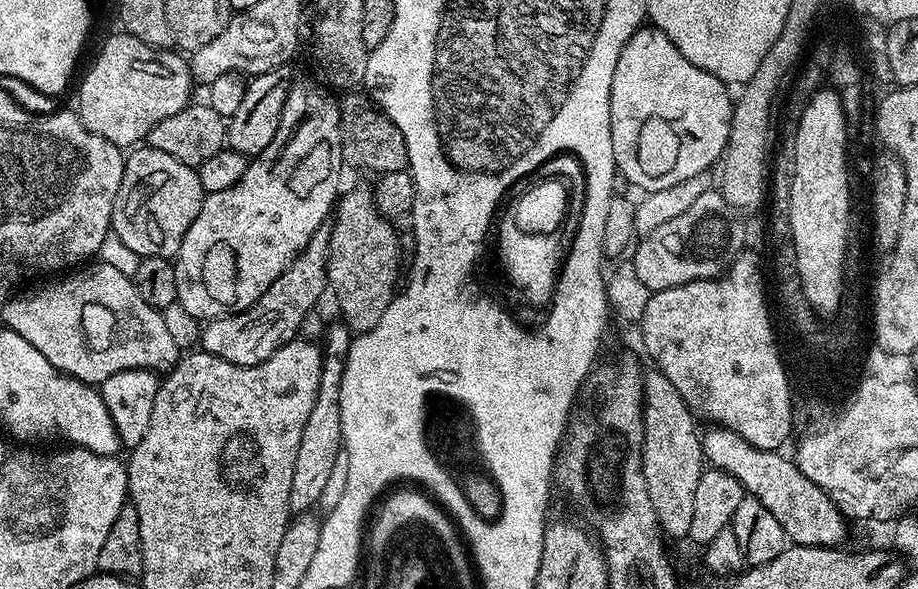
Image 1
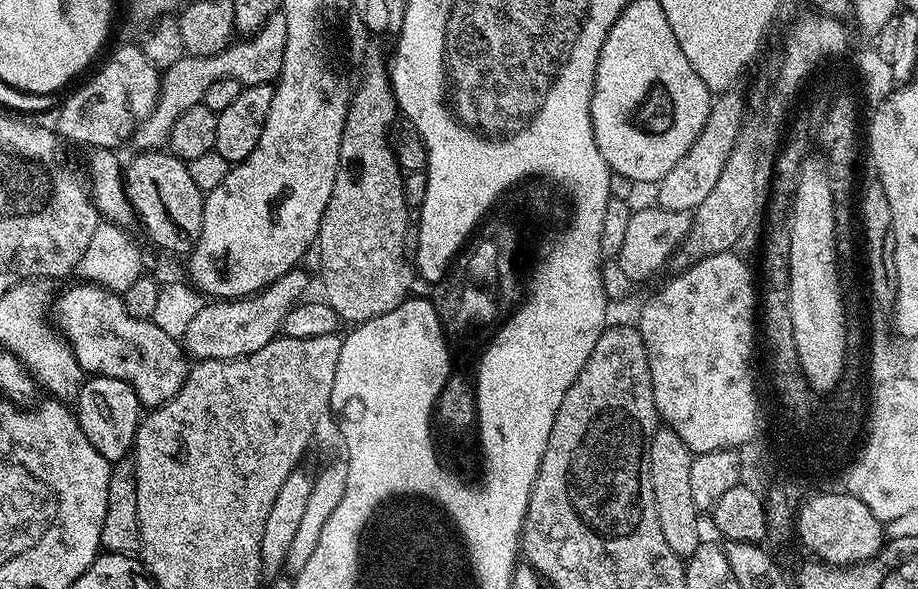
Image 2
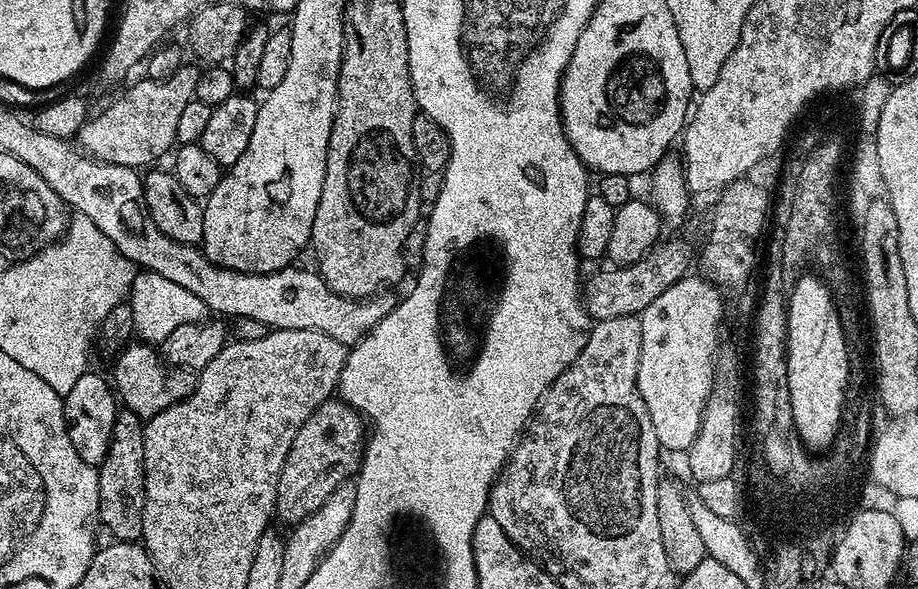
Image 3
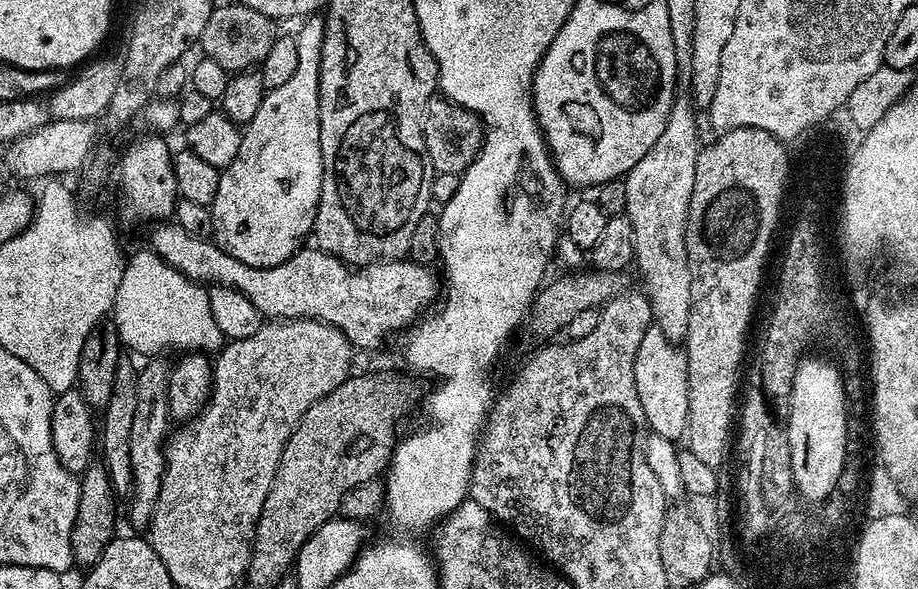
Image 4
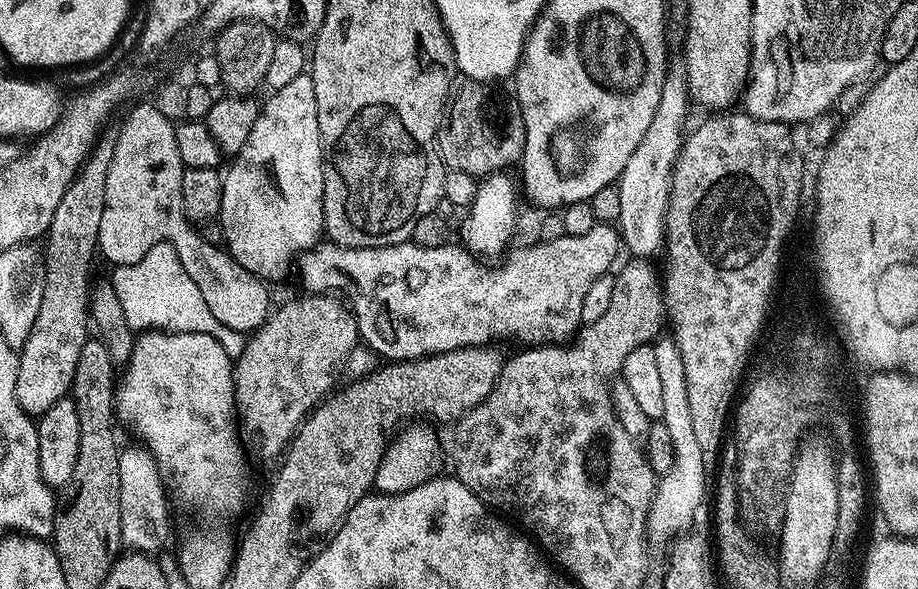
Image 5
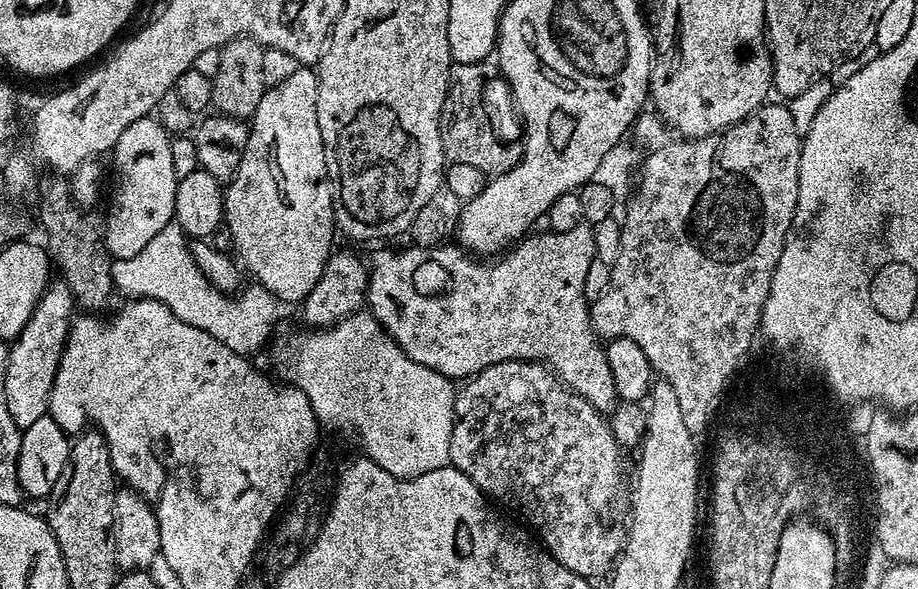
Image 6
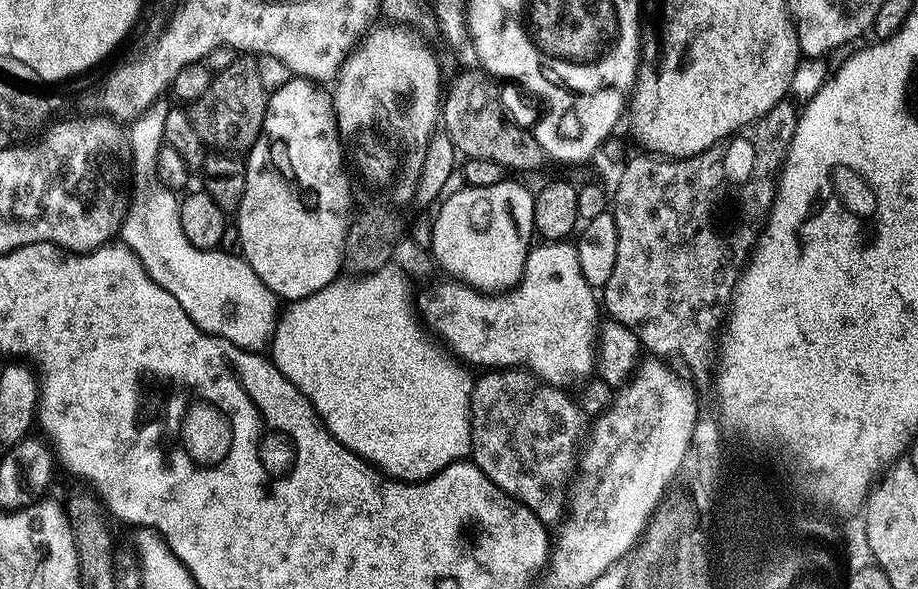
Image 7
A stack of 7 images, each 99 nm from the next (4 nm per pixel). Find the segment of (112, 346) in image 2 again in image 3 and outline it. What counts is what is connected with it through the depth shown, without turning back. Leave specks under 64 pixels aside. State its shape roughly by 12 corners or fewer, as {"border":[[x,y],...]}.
{"border":[[147,342],[115,357],[114,391],[147,422],[190,395],[193,375],[172,370]]}

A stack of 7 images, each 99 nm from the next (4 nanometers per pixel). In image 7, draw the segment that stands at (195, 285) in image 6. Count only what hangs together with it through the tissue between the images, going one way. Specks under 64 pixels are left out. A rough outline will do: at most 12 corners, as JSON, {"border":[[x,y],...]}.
{"border":[[152,192],[118,236],[203,332],[272,343],[281,301],[243,255],[182,234]]}

